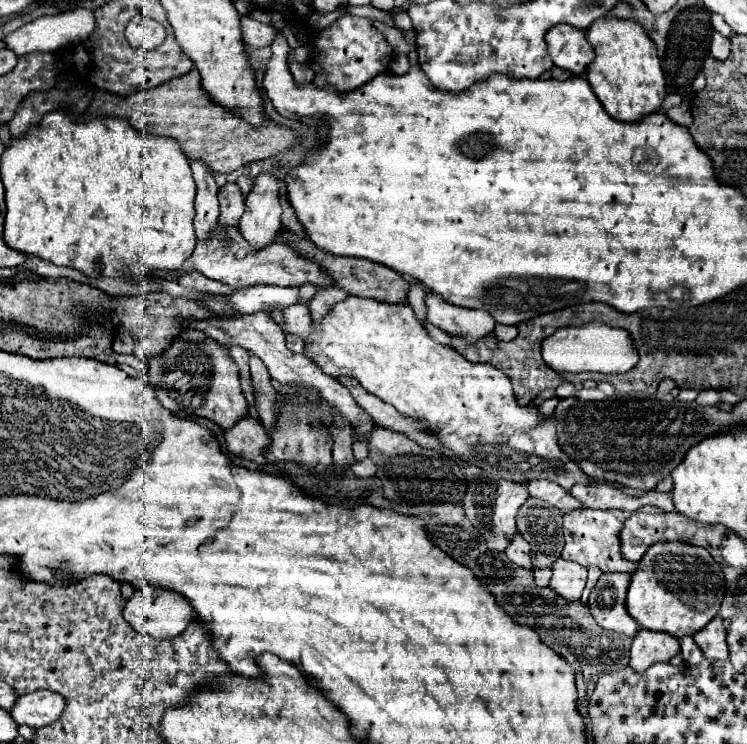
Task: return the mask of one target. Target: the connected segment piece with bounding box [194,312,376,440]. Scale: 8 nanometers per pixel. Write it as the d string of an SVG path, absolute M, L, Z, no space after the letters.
M256 312L256 314L236 314L234 316L218 316L218 314L212 314L204 320L196 320L194 328L206 332L210 338L214 338L218 344L224 344L224 346L242 346L246 350L252 350L268 368L270 376L280 382L280 384L304 384L308 386L310 390L316 390L318 396L322 396L330 406L338 408L348 420L350 424L356 428L356 434L354 434L354 440L368 440L368 434L370 430L376 426L374 420L352 400L350 392L332 376L324 376L324 372L320 372L320 368L316 368L316 364L312 364L312 360L308 360L308 356L304 354L296 354L292 350L286 348L286 342L284 342L284 332L282 328L270 318L270 314L264 314L264 312Z

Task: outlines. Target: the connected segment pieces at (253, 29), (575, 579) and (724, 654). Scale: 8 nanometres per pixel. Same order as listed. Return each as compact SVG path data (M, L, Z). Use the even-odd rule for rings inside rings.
M242 16L240 26L242 26L242 40L244 40L246 48L264 48L264 46L270 46L270 42L274 38L272 26L262 24L258 20L252 20L248 16Z
M558 558L552 564L552 580L550 580L550 588L566 598L566 600L578 600L582 596L582 590L586 586L586 568L576 564L576 562L568 562Z
M716 616L716 620L708 622L700 632L696 632L694 640L706 658L712 658L712 660L726 660L728 658L726 628L724 628L724 622L720 616Z

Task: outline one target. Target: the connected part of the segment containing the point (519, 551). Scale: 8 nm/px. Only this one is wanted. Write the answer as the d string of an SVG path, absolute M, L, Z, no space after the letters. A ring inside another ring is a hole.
M516 534L516 536L510 540L510 544L508 544L508 548L506 548L506 556L508 556L514 564L518 564L518 566L522 566L522 568L532 568L530 544L524 540L522 534Z

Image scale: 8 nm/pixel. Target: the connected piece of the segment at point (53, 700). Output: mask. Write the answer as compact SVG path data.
M36 690L32 694L20 696L16 706L10 710L16 724L28 724L32 728L42 728L58 720L66 708L66 700L50 690Z

